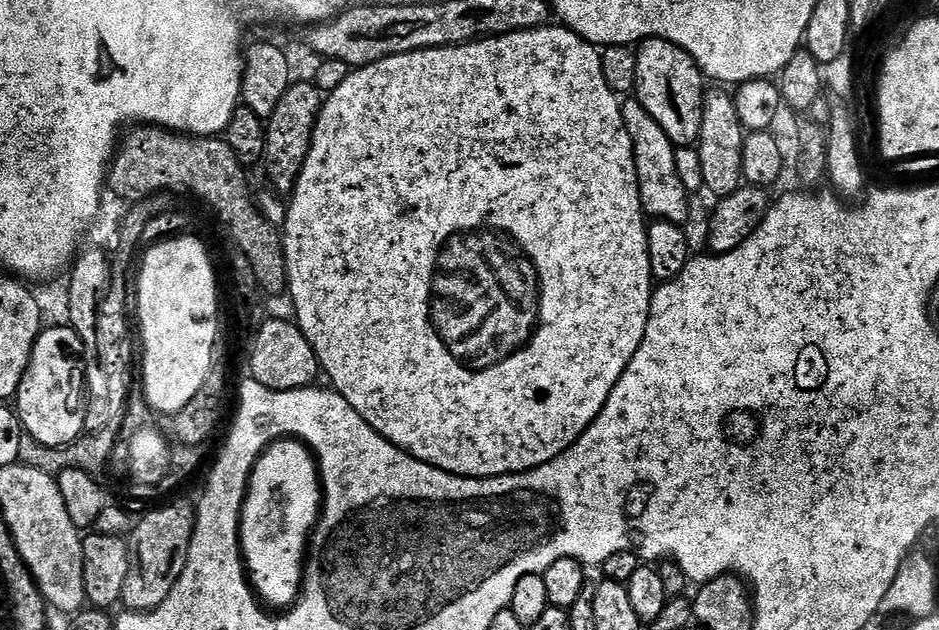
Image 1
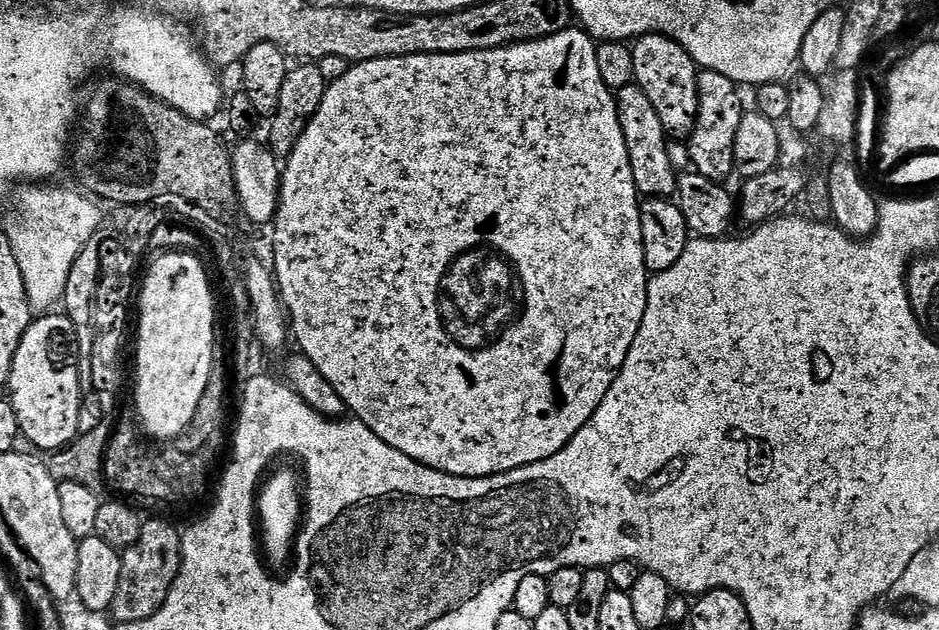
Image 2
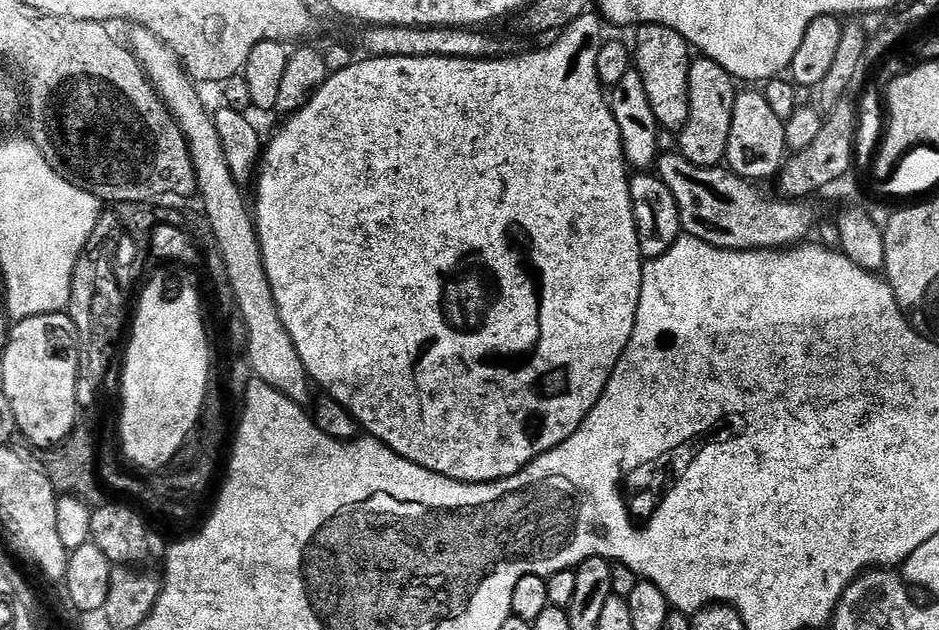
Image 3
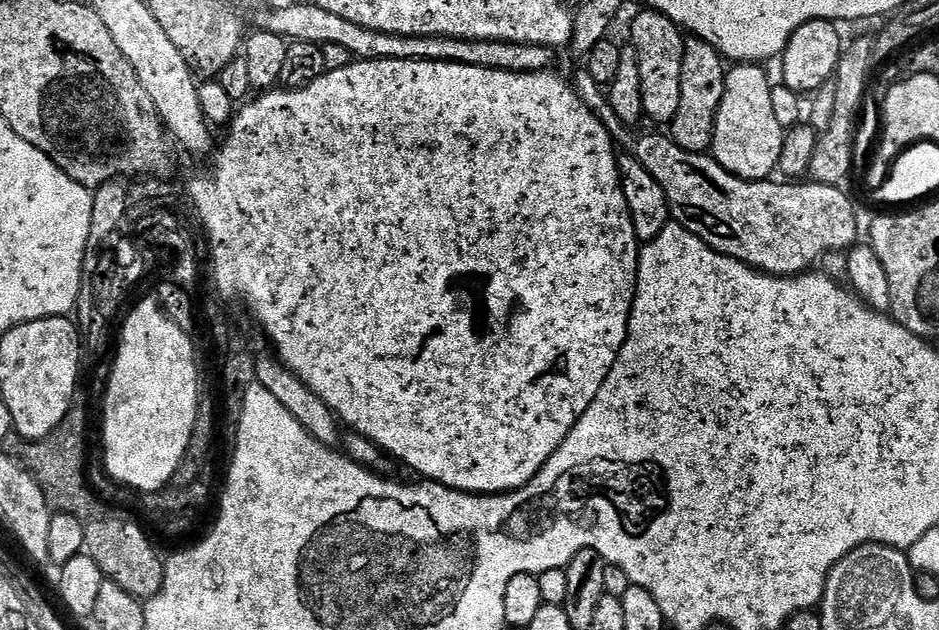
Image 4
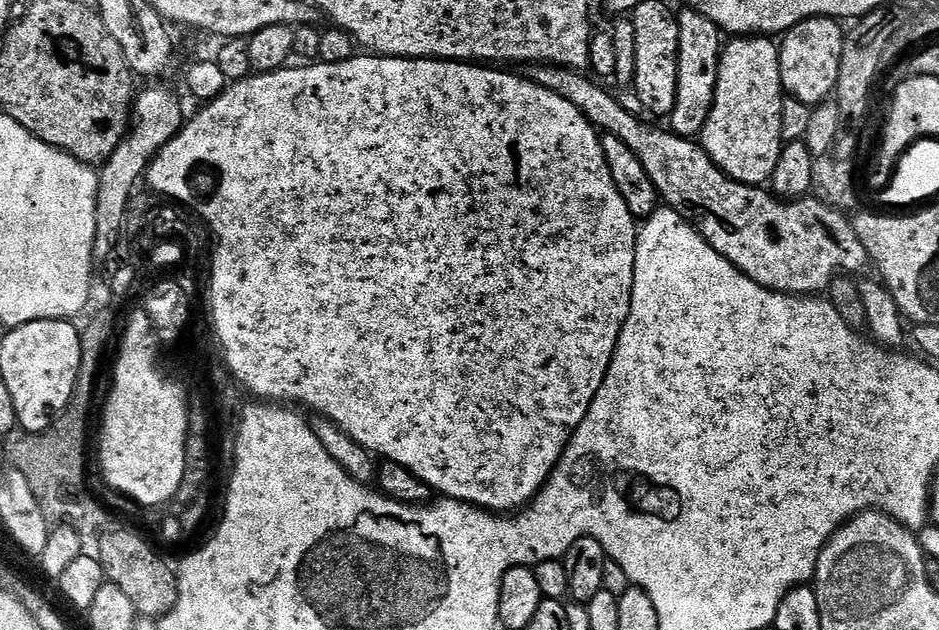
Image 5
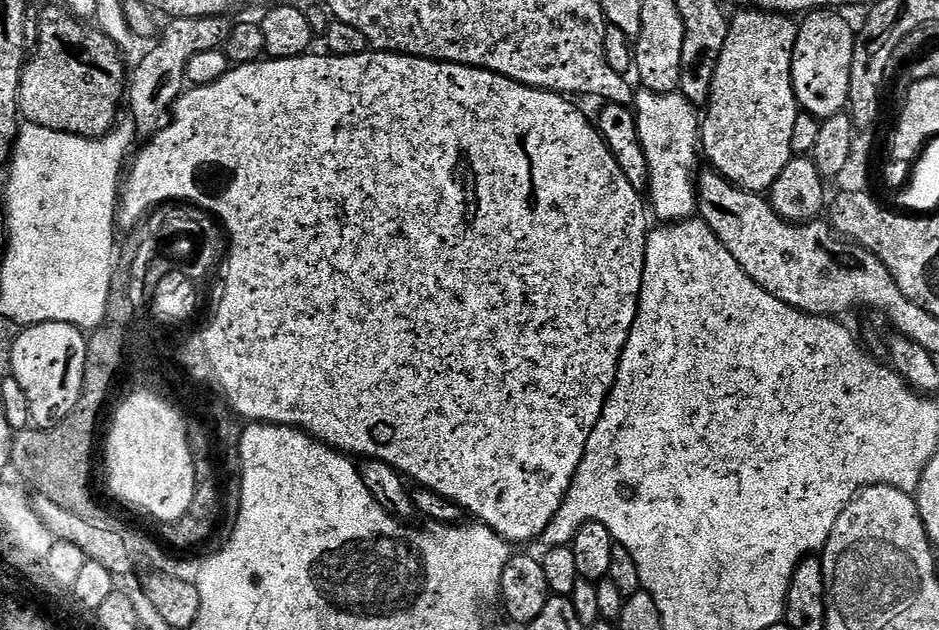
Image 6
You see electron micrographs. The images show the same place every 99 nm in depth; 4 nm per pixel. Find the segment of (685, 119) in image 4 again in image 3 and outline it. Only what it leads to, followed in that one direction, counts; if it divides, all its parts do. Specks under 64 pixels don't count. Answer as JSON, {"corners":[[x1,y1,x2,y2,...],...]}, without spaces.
{"corners":[[701,56,691,61,688,72,689,114,687,122,678,132,677,147,681,156,696,166,707,168,717,167,725,161,737,95,735,77,723,70,722,66]]}

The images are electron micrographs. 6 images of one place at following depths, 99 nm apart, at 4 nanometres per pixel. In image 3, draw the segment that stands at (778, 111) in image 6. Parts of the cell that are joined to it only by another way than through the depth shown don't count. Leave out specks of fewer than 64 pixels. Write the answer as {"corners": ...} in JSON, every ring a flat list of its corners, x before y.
{"corners":[[741,91,734,102,733,124,725,156,727,167,745,180,760,182,762,178,775,177,779,173,787,150,784,121,770,110,770,102,766,102,763,91]]}

